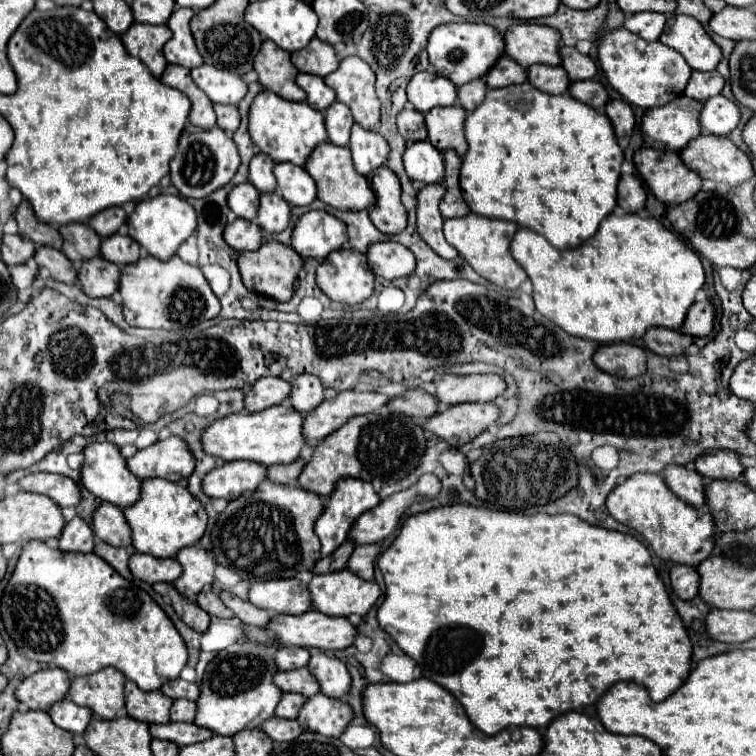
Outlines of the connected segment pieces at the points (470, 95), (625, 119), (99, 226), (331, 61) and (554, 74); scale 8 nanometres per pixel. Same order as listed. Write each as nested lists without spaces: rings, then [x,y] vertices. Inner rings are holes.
[[[475,79],[475,81],[465,83],[465,85],[459,87],[457,91],[459,91],[459,93],[457,93],[459,105],[465,107],[467,113],[471,113],[471,111],[483,101],[483,97],[485,97],[485,93],[487,93],[487,85],[485,85],[481,79]]]
[[[621,99],[609,101],[609,103],[605,105],[605,115],[611,119],[617,137],[631,135],[633,125],[635,125],[635,117],[633,117],[631,105],[629,105],[627,101],[621,101]]]
[[[109,207],[93,215],[93,219],[89,219],[89,227],[93,227],[93,231],[97,231],[97,235],[101,237],[109,237],[125,225],[125,219],[127,215],[121,207]]]
[[[311,39],[307,47],[291,53],[291,63],[297,67],[299,73],[311,73],[319,77],[329,75],[339,65],[333,47],[319,39]]]
[[[533,65],[527,69],[527,81],[543,93],[549,95],[563,95],[569,87],[569,77],[563,67],[549,67],[549,65]]]

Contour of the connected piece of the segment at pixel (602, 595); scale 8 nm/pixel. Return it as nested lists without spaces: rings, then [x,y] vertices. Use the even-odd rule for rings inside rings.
[[[457,503],[407,517],[399,537],[391,543],[389,549],[383,551],[377,565],[387,585],[385,601],[379,607],[379,625],[397,641],[397,645],[411,659],[417,661],[417,665],[423,669],[423,677],[431,677],[431,681],[439,683],[457,697],[457,701],[465,707],[471,723],[485,735],[495,735],[511,725],[545,729],[557,715],[597,703],[597,699],[619,681],[633,681],[645,685],[653,701],[663,701],[673,691],[677,691],[677,687],[681,687],[681,683],[685,683],[685,679],[689,677],[693,655],[689,633],[651,563],[647,547],[633,535],[589,525],[575,515],[521,515]]]

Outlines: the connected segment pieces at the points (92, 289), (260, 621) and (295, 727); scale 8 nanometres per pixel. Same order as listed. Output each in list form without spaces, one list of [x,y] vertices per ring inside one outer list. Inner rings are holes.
[[[101,255],[97,259],[87,259],[77,271],[77,285],[89,297],[111,297],[117,291],[119,267],[105,261]]]
[[[221,591],[219,597],[221,597],[221,601],[223,601],[223,603],[237,615],[237,619],[241,619],[243,625],[265,627],[265,623],[269,623],[269,619],[271,619],[269,611],[259,609],[259,607],[251,605],[249,601],[243,601],[243,599],[239,599],[239,597],[227,593],[227,591]]]
[[[273,717],[273,719],[267,719],[261,729],[277,743],[281,741],[293,741],[297,739],[297,735],[303,733],[303,727],[297,723],[297,719],[281,719],[281,717]]]

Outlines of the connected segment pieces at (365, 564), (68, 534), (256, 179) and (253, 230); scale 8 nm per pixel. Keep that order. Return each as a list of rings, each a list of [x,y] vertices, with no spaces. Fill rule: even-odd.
[[[373,543],[373,545],[357,545],[353,551],[353,557],[349,559],[347,569],[353,571],[355,575],[359,575],[361,579],[371,581],[373,579],[373,567],[375,567],[375,559],[381,551],[381,545]]]
[[[73,517],[61,537],[59,537],[59,549],[61,551],[79,551],[79,553],[91,553],[95,547],[95,535],[89,523],[83,517]]]
[[[259,153],[251,159],[249,163],[249,183],[261,191],[261,193],[271,193],[275,191],[277,183],[275,183],[275,175],[273,175],[273,159],[269,159],[267,155]]]
[[[235,219],[225,227],[223,239],[235,251],[255,251],[263,241],[263,233],[255,221]]]

